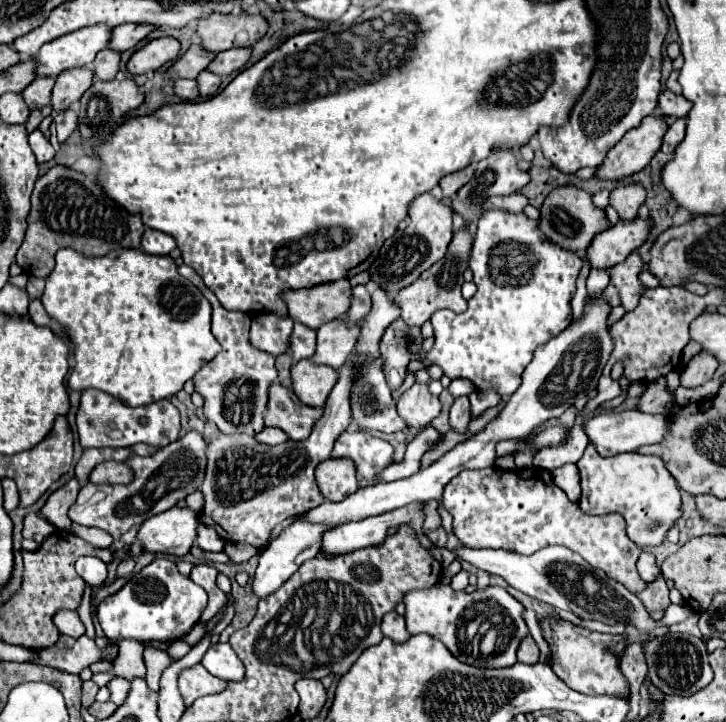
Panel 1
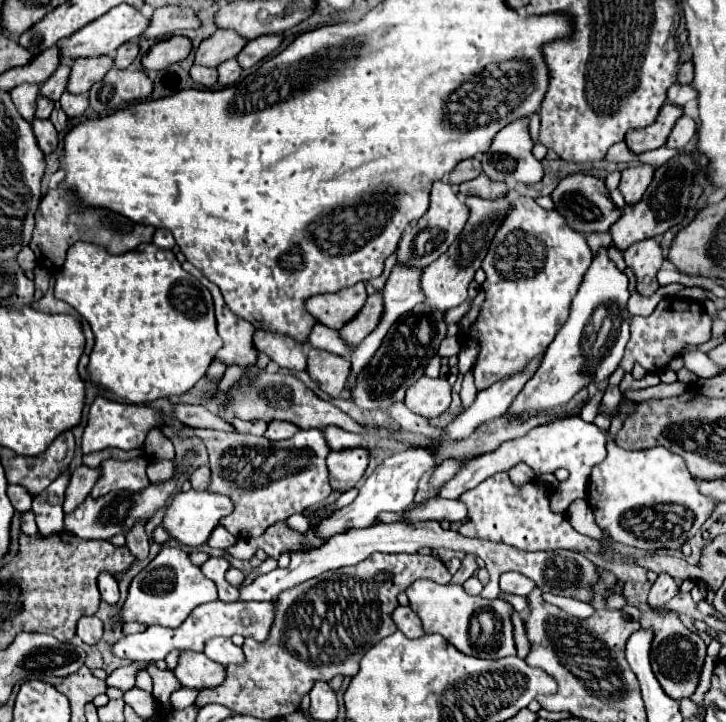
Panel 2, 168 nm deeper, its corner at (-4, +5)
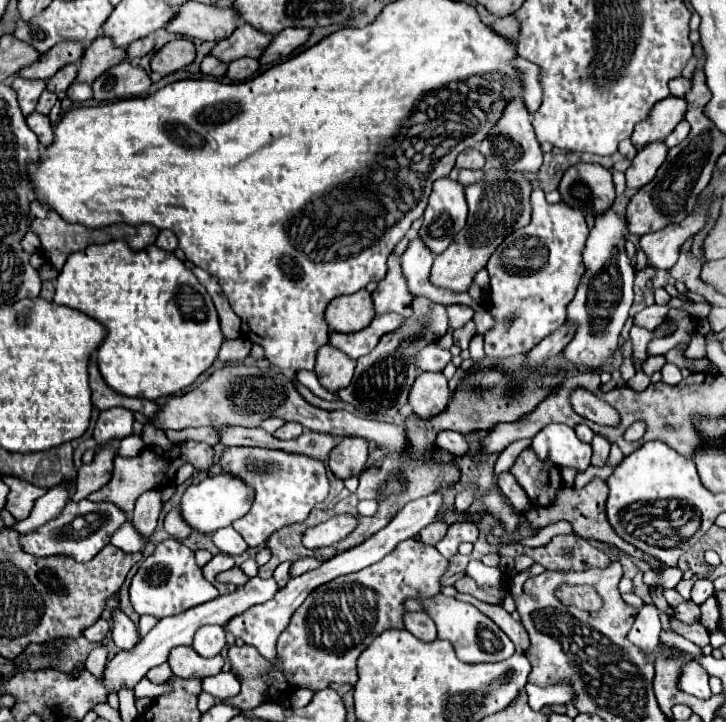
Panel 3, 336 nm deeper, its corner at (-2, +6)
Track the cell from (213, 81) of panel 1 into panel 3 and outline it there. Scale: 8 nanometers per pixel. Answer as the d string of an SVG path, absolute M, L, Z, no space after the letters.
M238 58L238 60L228 64L226 78L232 80L232 82L242 82L242 80L250 78L256 70L258 70L258 60L256 58Z

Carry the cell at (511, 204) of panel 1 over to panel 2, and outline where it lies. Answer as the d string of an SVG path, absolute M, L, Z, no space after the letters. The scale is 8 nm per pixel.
M480 173L480 177L462 183L462 185L460 185L460 193L462 193L462 195L484 197L484 199L496 199L496 197L508 195L510 189L506 187L506 183L492 181L492 179L488 179L484 173Z

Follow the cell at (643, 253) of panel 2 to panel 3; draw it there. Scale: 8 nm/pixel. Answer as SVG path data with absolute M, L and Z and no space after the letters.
M696 208L682 224L646 234L640 238L640 250L648 258L648 266L654 270L668 270L678 260L678 250L686 238L694 236L706 222L704 208Z

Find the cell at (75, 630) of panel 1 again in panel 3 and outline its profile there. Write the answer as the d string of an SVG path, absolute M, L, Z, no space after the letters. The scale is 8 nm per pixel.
M102 618L84 630L84 638L88 638L90 642L102 642L106 634L108 634L108 622Z

